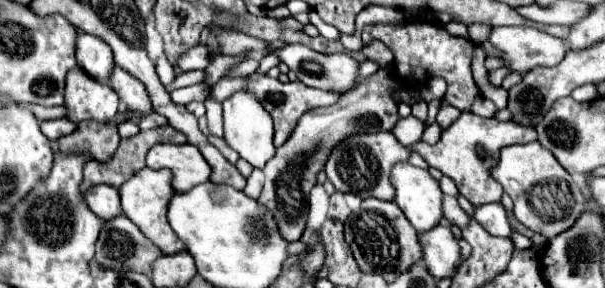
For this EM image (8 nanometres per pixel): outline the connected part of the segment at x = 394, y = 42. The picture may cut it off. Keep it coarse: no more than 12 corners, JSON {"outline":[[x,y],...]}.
{"outline":[[429,22],[369,24],[389,38],[407,88],[447,80],[445,100],[469,112],[481,95],[473,44]]}

